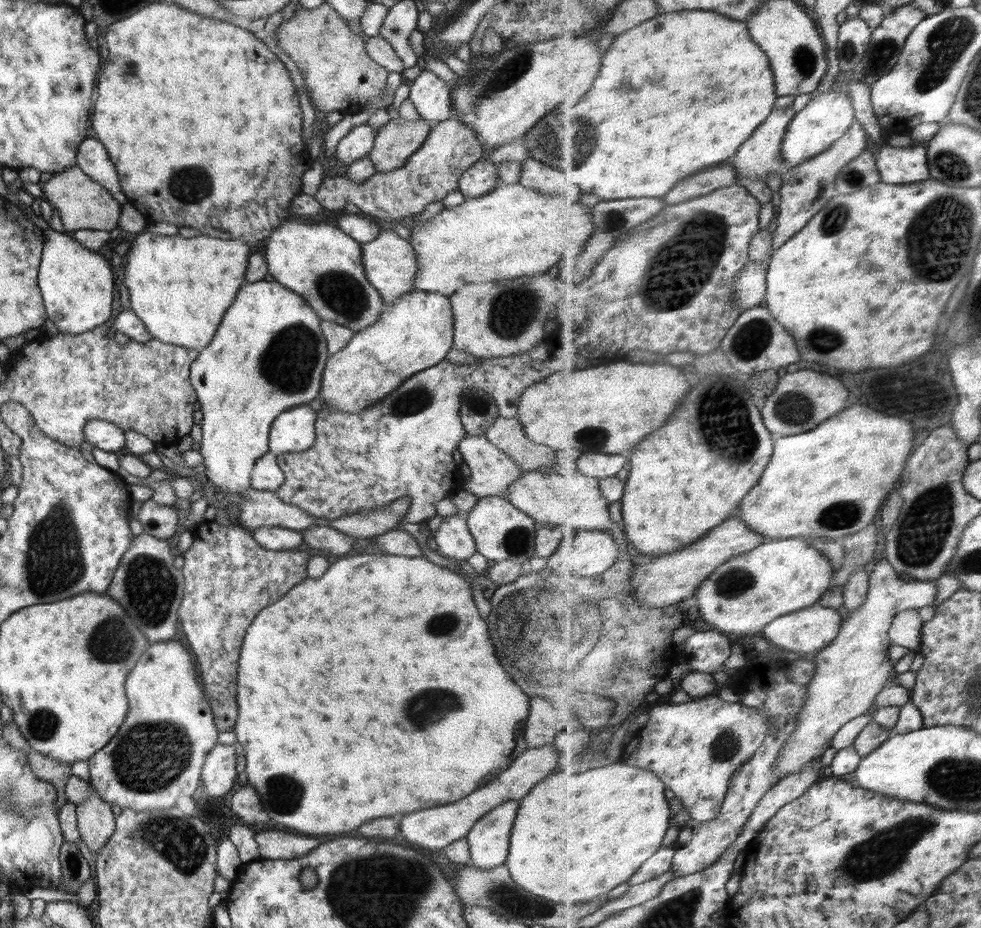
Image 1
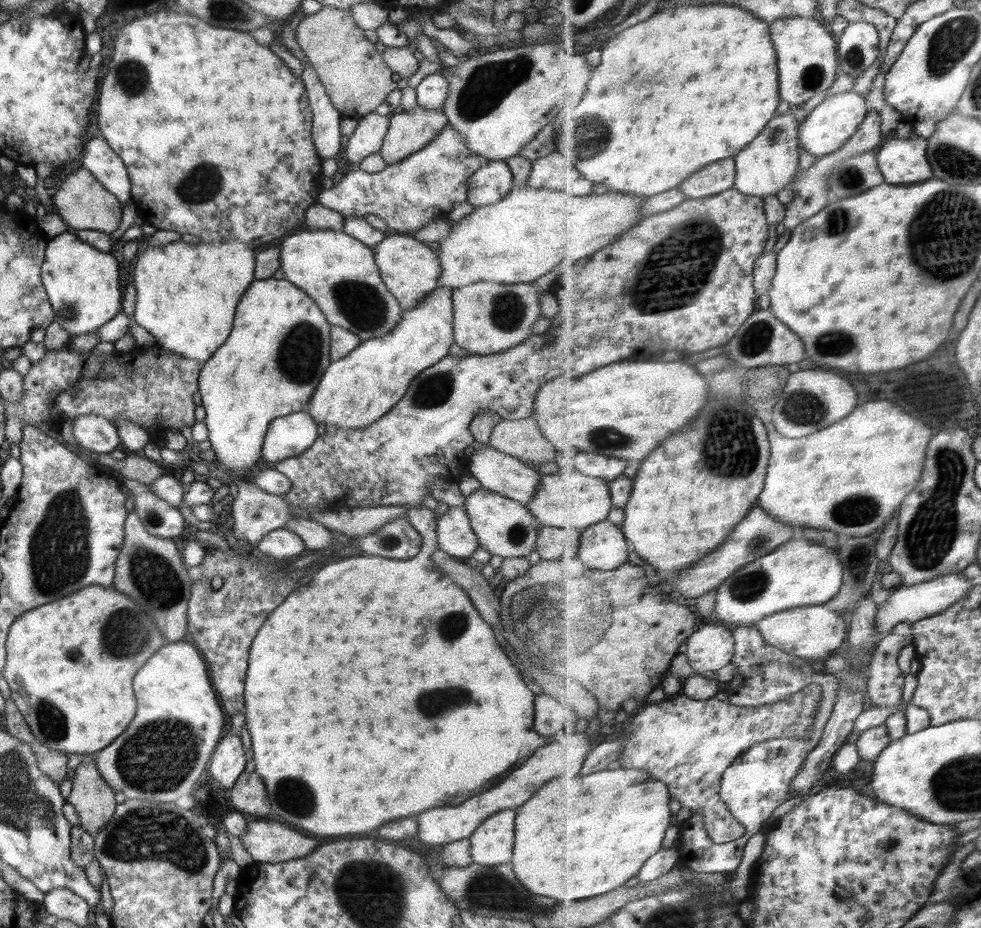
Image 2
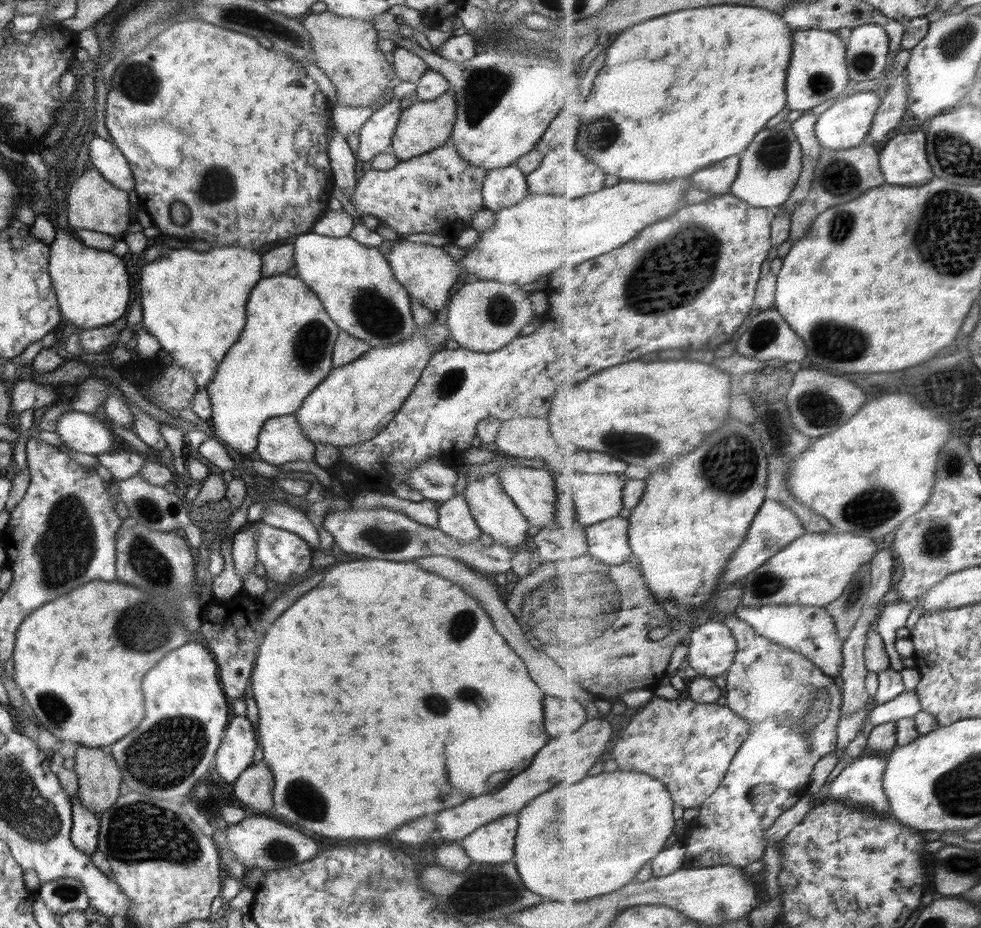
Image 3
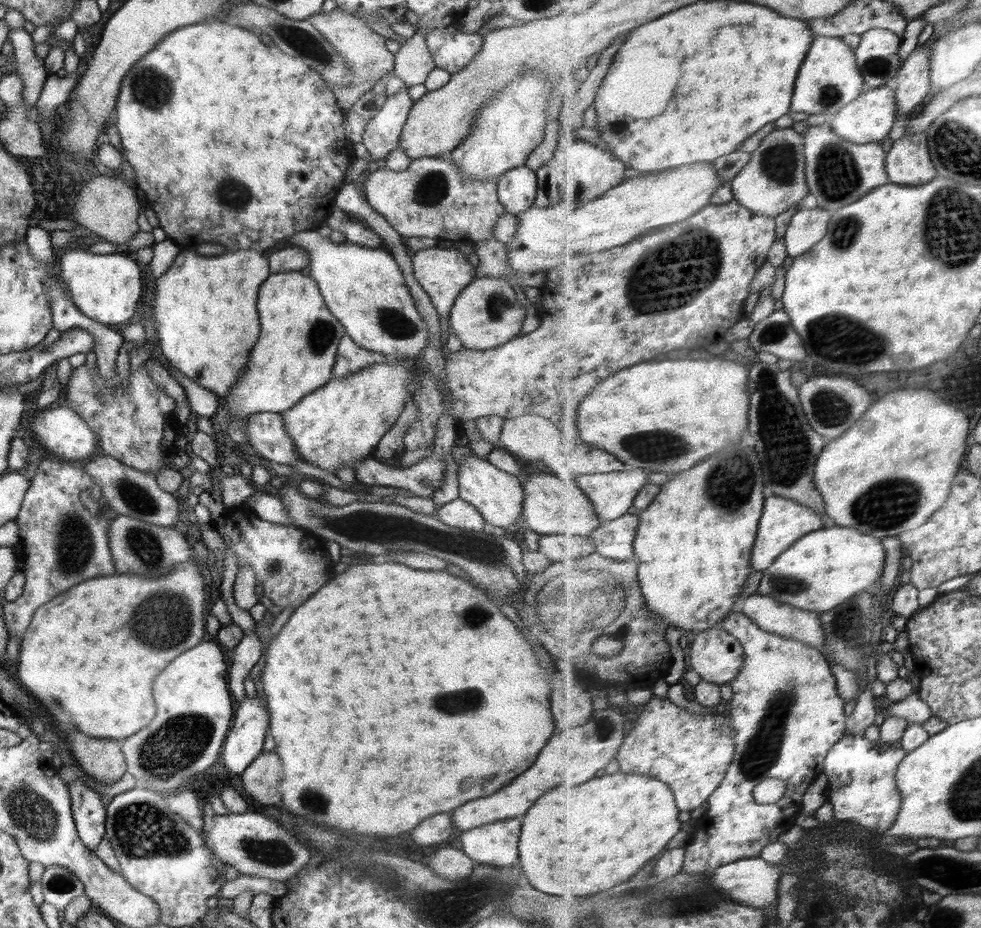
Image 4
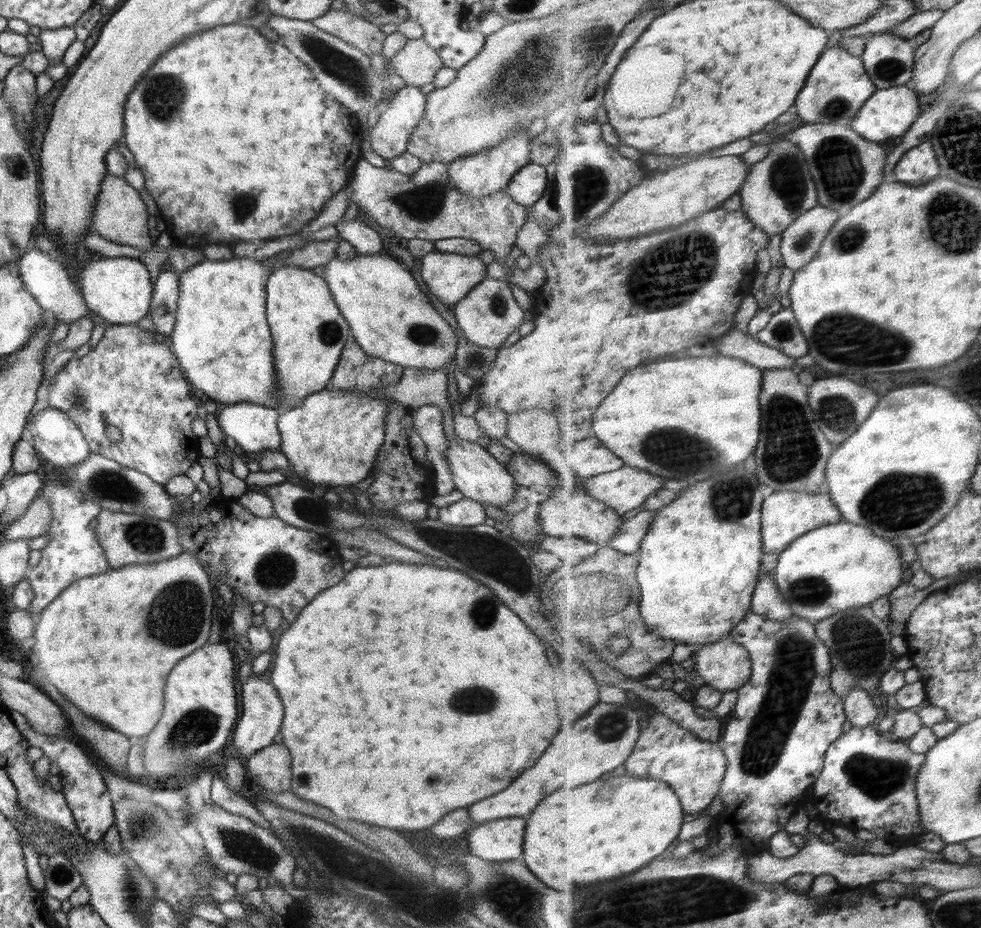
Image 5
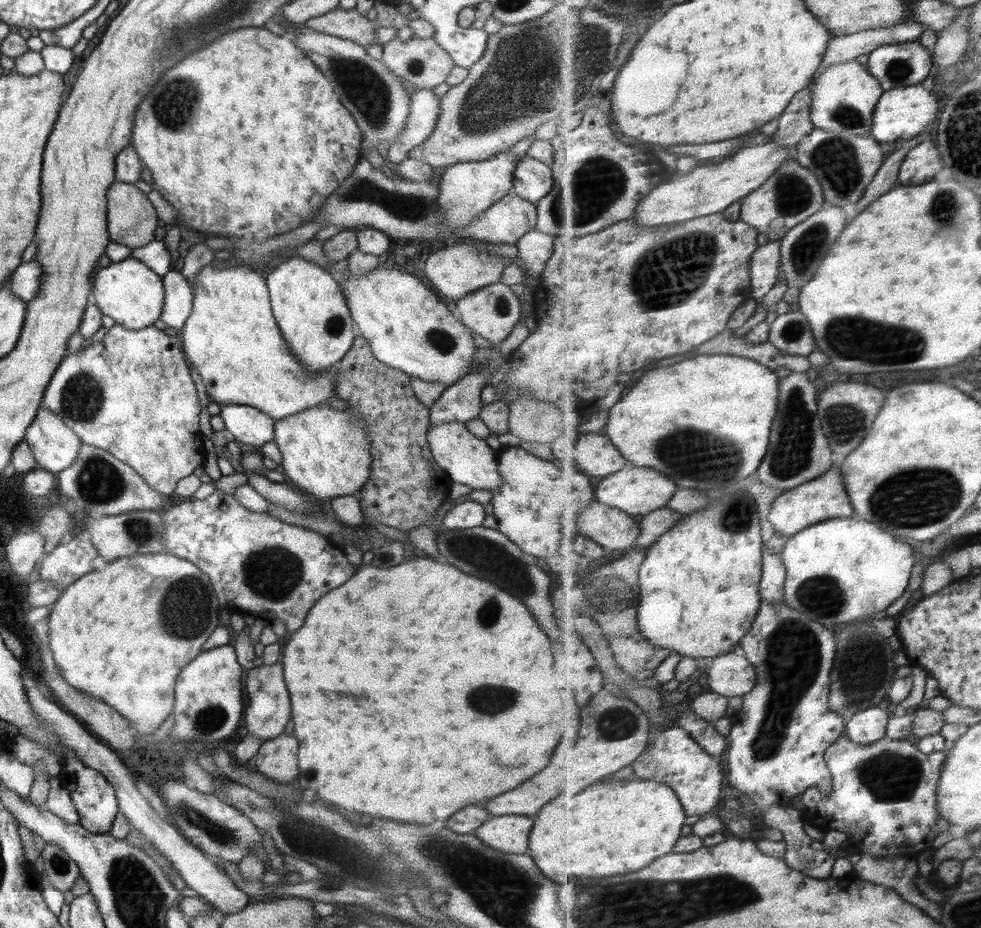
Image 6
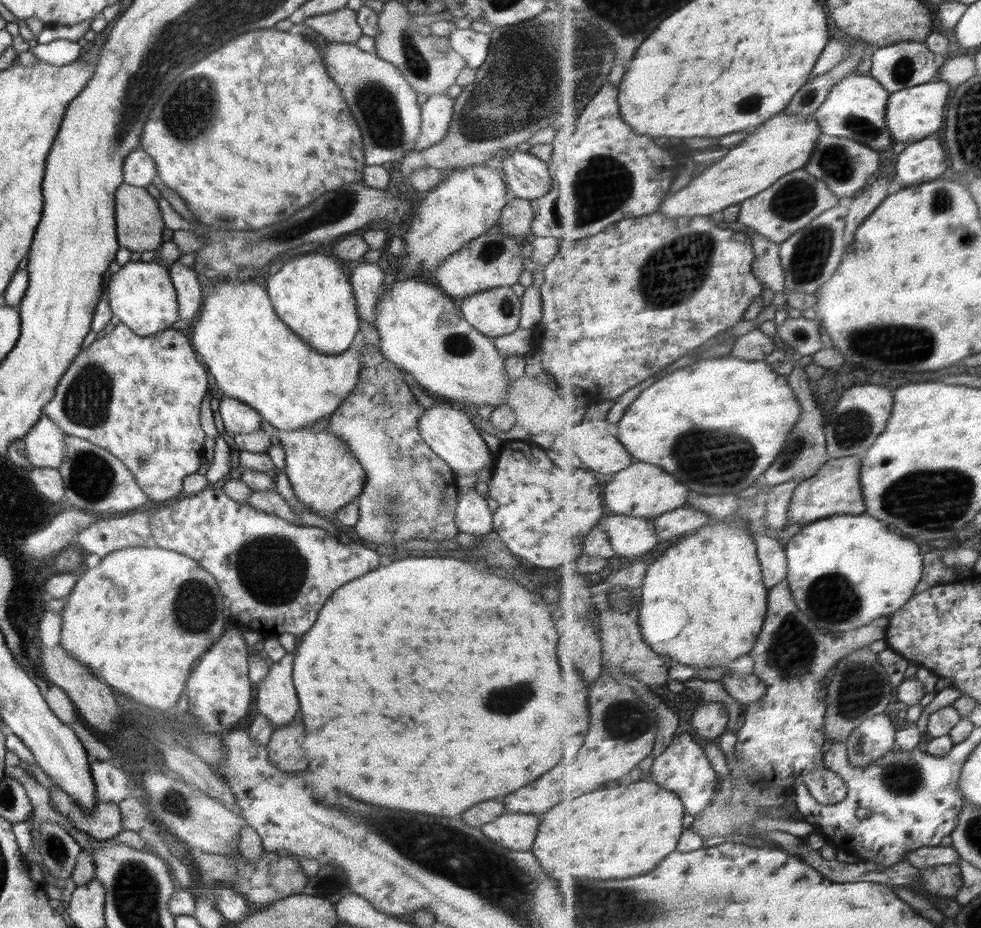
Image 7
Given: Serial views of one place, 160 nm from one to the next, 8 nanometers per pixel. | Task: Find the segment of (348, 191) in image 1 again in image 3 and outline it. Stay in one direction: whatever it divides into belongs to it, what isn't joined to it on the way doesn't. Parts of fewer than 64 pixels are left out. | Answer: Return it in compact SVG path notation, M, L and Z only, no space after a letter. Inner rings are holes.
M451 141L428 153L399 163L392 170L380 170L366 167L364 175L357 180L355 194L350 198L355 210L360 214L372 215L396 231L400 237L408 234L439 234L452 241L471 226L470 221L476 213L484 210L482 185L487 170L466 162L456 151Z

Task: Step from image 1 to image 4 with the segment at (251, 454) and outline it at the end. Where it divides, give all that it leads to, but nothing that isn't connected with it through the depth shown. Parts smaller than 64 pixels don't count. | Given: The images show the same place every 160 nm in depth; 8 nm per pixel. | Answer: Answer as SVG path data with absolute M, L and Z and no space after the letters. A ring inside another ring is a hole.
M300 271L270 273L260 285L257 311L261 326L258 340L244 372L229 395L222 398L229 410L226 433L238 444L247 442L244 425L249 414L282 414L333 378L336 350L345 335L345 328L328 310L316 281Z

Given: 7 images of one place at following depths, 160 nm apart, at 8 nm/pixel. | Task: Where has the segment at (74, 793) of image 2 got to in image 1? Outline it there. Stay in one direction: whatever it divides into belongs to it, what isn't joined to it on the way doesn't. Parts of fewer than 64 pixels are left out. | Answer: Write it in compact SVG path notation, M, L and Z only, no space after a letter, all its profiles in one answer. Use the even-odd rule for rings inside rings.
M91 786L90 796L75 805L75 811L81 839L91 854L96 856L115 832L115 816L111 806Z

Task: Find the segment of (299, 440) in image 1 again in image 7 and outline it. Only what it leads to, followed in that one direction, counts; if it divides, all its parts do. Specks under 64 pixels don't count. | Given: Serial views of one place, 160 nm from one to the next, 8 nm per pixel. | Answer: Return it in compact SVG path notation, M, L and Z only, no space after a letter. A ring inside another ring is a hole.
M223 396L219 401L219 412L226 431L248 434L260 429L262 418L251 406L231 396Z

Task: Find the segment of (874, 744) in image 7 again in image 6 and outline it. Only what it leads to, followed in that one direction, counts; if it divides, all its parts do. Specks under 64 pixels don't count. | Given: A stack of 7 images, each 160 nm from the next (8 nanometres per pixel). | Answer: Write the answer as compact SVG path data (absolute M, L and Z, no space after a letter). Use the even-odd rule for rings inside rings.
M889 705L872 707L851 718L847 736L860 744L872 744L887 736L892 712Z

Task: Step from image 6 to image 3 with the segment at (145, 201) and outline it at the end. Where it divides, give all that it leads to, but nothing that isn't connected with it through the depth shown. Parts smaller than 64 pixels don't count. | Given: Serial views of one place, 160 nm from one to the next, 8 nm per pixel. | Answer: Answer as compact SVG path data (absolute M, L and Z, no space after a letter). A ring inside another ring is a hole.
M87 169L74 181L68 195L68 223L72 228L94 230L117 236L132 224L128 193L116 188L98 170Z

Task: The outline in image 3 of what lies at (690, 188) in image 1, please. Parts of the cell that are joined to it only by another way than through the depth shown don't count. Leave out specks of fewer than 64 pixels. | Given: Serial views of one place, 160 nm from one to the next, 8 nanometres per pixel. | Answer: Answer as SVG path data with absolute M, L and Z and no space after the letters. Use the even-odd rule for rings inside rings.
M741 155L725 158L723 161L718 161L716 164L693 174L693 186L716 195L728 193L739 177L741 166Z

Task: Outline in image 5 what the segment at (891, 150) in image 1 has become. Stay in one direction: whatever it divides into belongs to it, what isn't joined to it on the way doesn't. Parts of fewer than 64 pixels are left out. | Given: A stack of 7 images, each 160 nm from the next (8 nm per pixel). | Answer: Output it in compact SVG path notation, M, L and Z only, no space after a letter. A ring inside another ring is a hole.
M928 140L922 146L908 151L908 158L900 162L896 167L895 174L898 182L910 182L910 184L928 184L934 178L940 176L940 162L934 150L934 144Z

